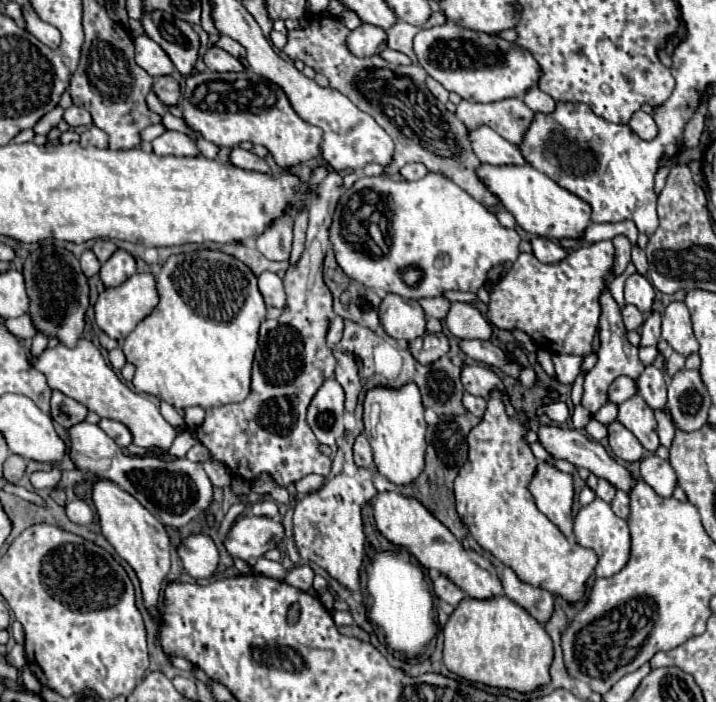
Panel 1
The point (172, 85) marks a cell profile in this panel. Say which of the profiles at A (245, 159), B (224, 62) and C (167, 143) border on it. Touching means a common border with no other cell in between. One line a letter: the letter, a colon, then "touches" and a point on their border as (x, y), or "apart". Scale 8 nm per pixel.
A: apart
B: apart
C: apart

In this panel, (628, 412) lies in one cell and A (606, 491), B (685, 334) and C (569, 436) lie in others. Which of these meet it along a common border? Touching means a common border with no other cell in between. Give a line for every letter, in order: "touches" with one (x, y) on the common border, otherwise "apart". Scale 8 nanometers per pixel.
A: apart
B: apart
C: apart

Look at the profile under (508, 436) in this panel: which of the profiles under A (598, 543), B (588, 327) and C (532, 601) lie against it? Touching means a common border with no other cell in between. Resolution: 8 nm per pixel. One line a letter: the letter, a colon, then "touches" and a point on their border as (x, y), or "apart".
A: touches (592, 550)
B: apart
C: touches (527, 582)

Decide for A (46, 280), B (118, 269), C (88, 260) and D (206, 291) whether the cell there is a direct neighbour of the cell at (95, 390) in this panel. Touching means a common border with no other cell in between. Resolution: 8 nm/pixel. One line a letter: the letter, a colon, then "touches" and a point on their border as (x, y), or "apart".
A: touches (69, 346)
B: apart
C: apart
D: touches (146, 395)

